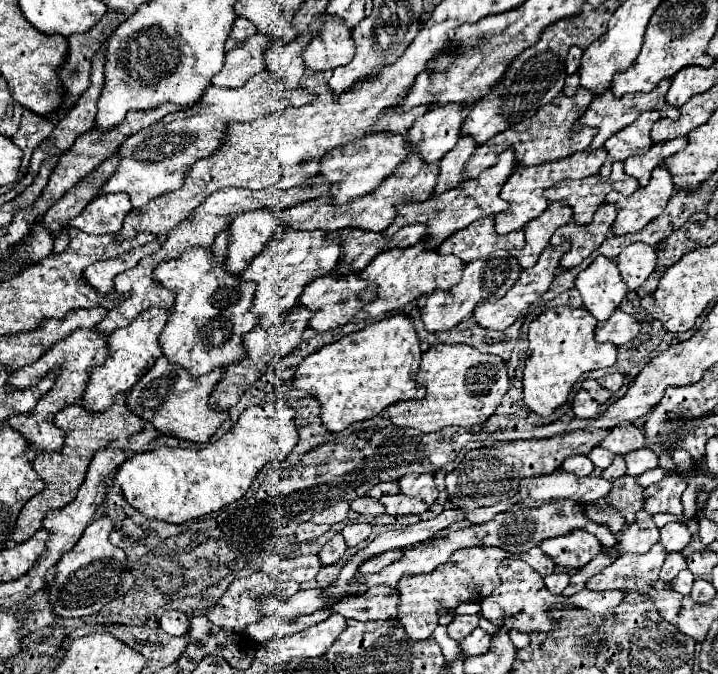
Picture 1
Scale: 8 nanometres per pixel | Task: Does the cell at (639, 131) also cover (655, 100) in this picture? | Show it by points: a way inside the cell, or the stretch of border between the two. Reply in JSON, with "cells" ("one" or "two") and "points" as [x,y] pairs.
{"cells":"two","points":[[603,147],[604,143],[613,137],[613,134],[632,124],[643,112],[658,110],[662,117]]}

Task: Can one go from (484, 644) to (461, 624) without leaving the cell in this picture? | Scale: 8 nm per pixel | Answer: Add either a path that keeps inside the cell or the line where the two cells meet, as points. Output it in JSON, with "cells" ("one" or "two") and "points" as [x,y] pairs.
{"cells":"two","points":[[460,643],[463,642],[463,639],[468,637],[468,635],[473,630],[475,630],[475,628],[479,627]]}

